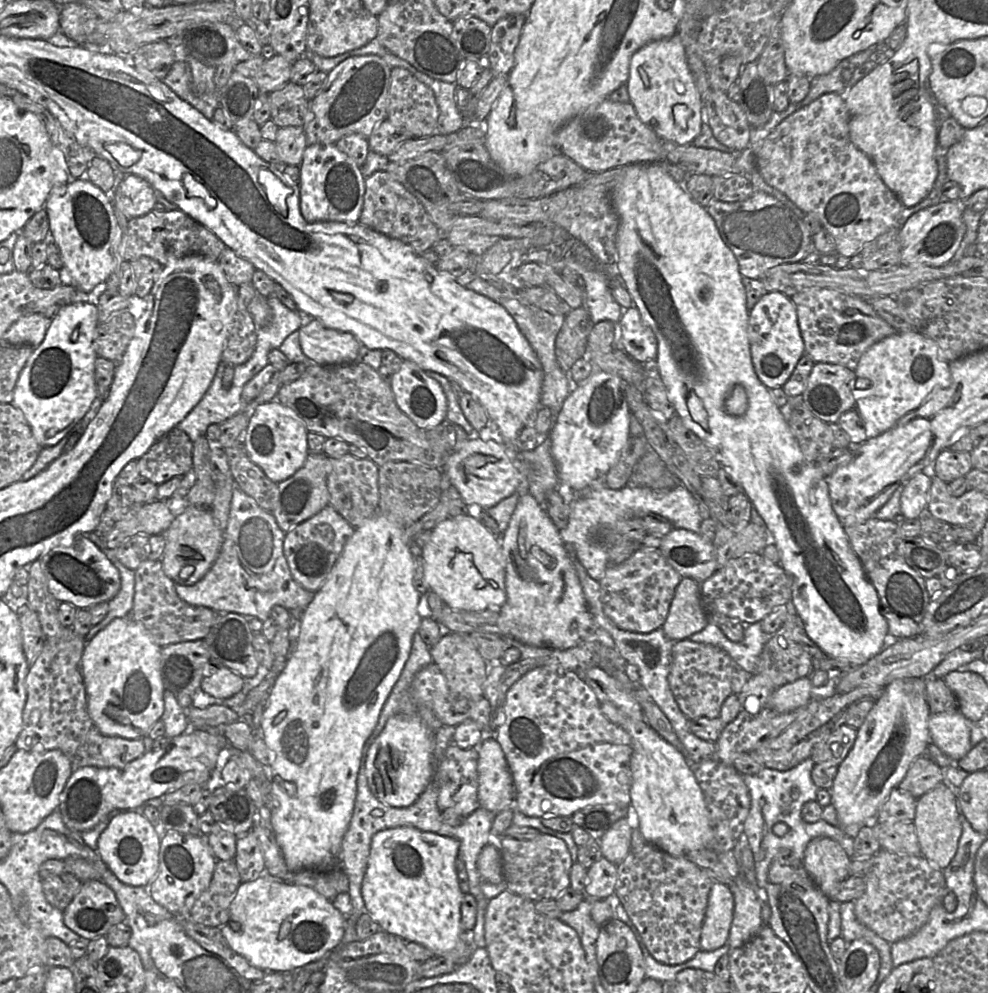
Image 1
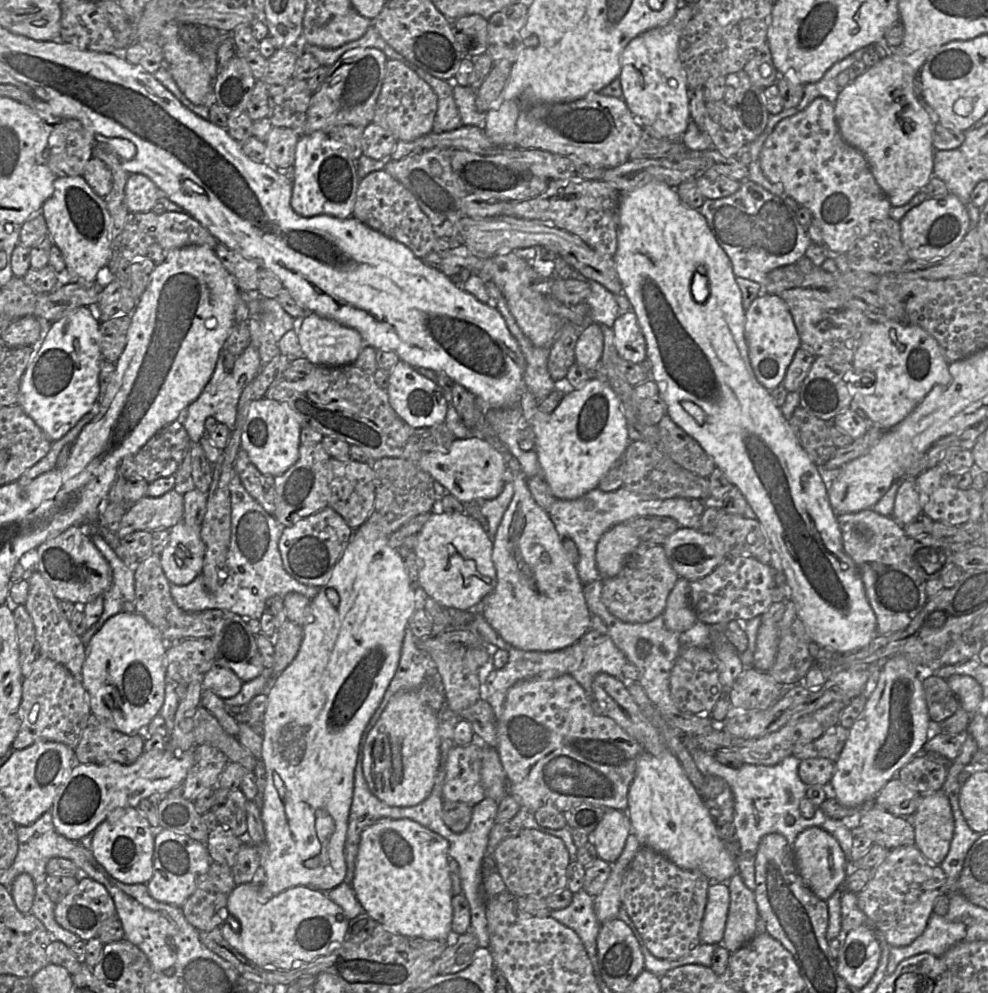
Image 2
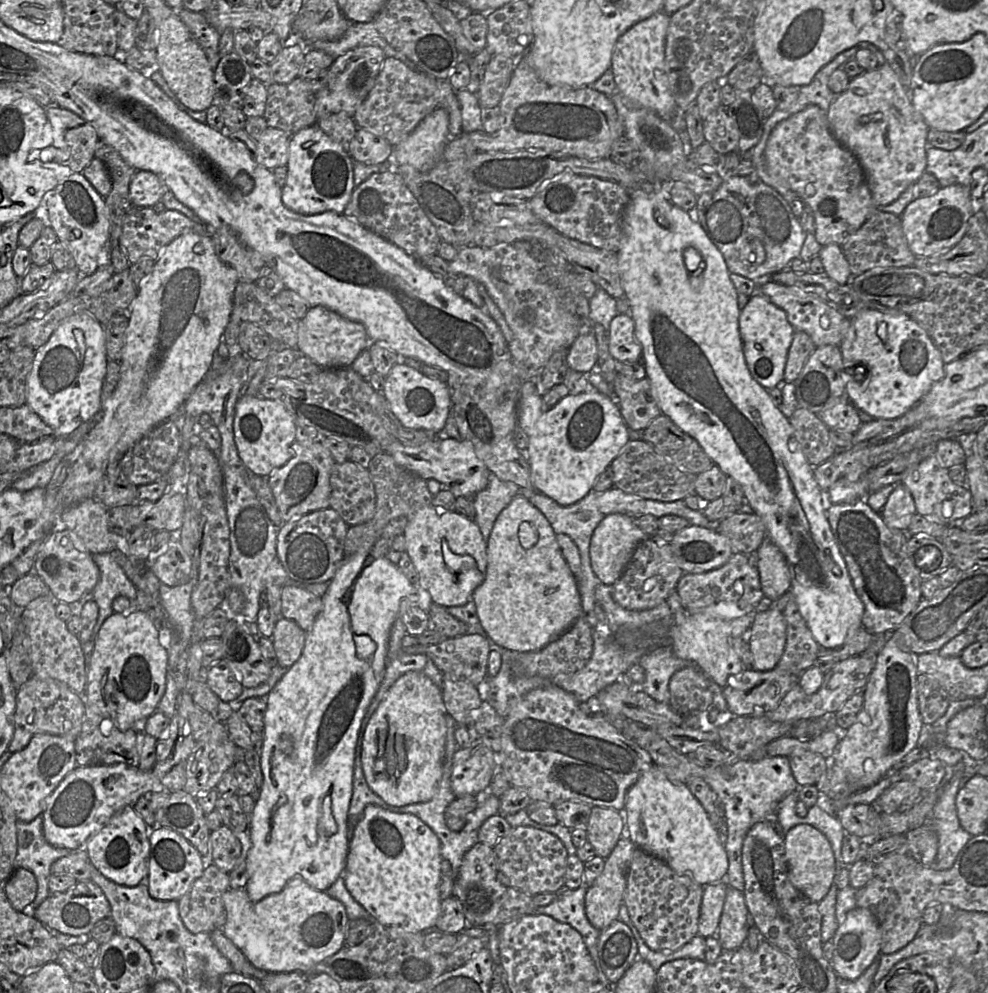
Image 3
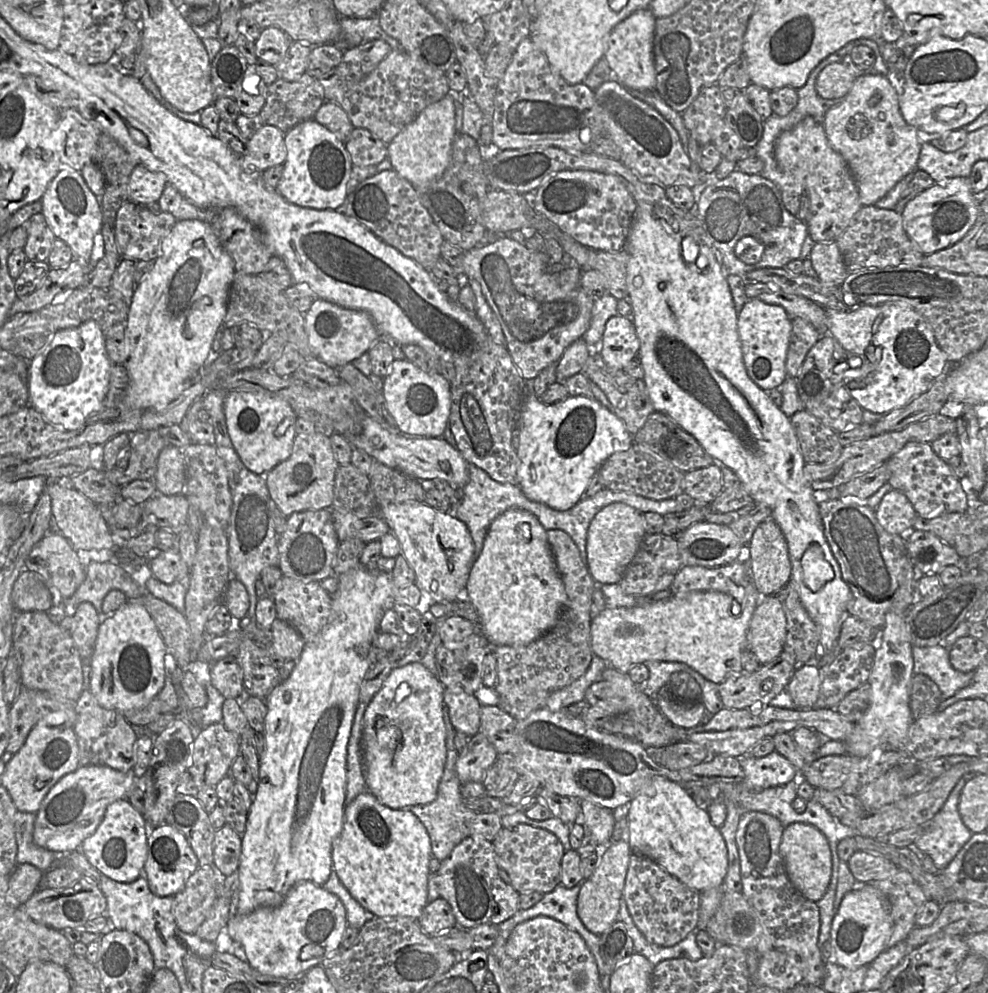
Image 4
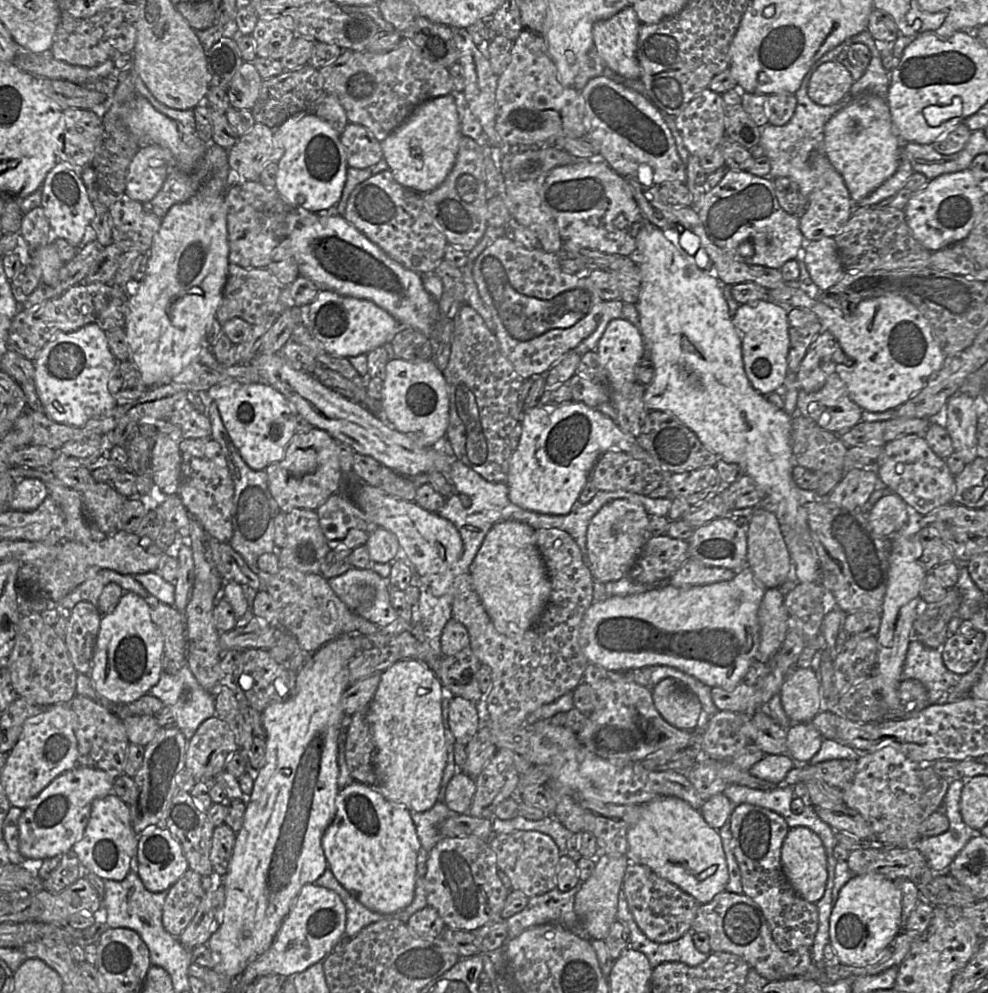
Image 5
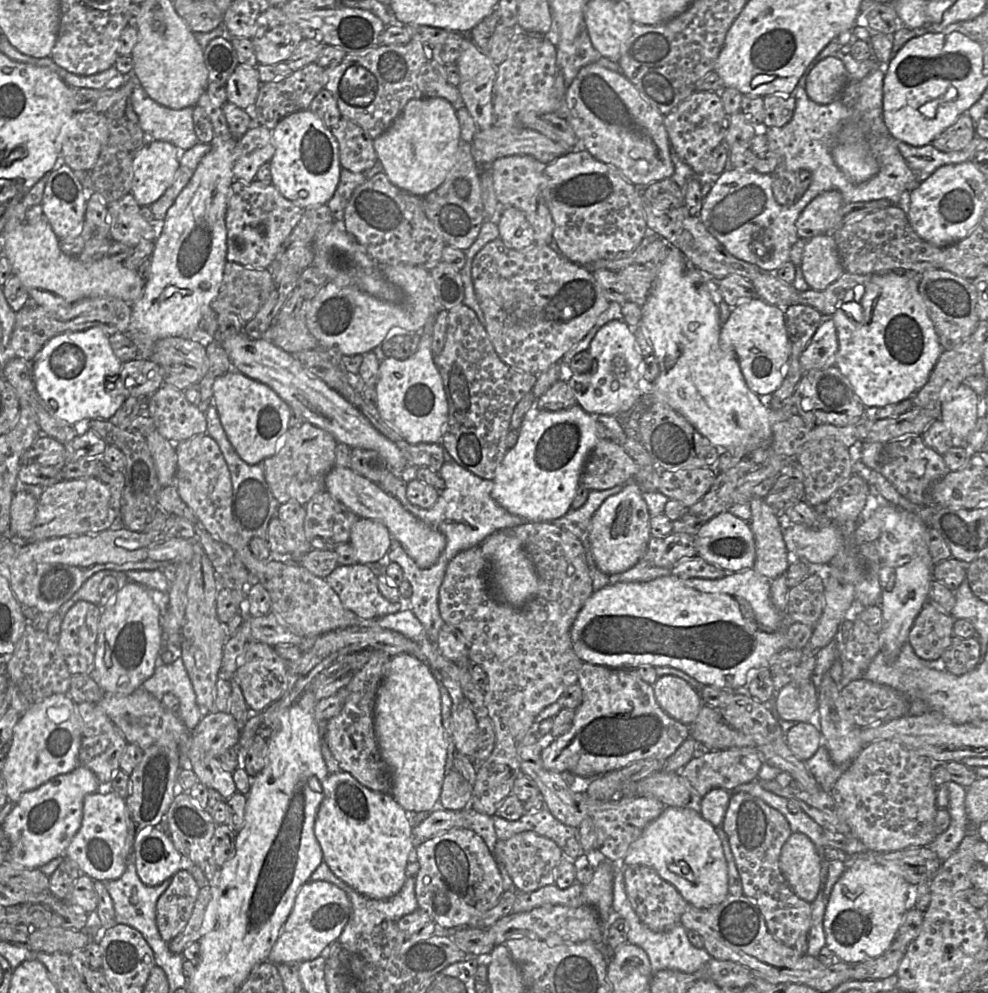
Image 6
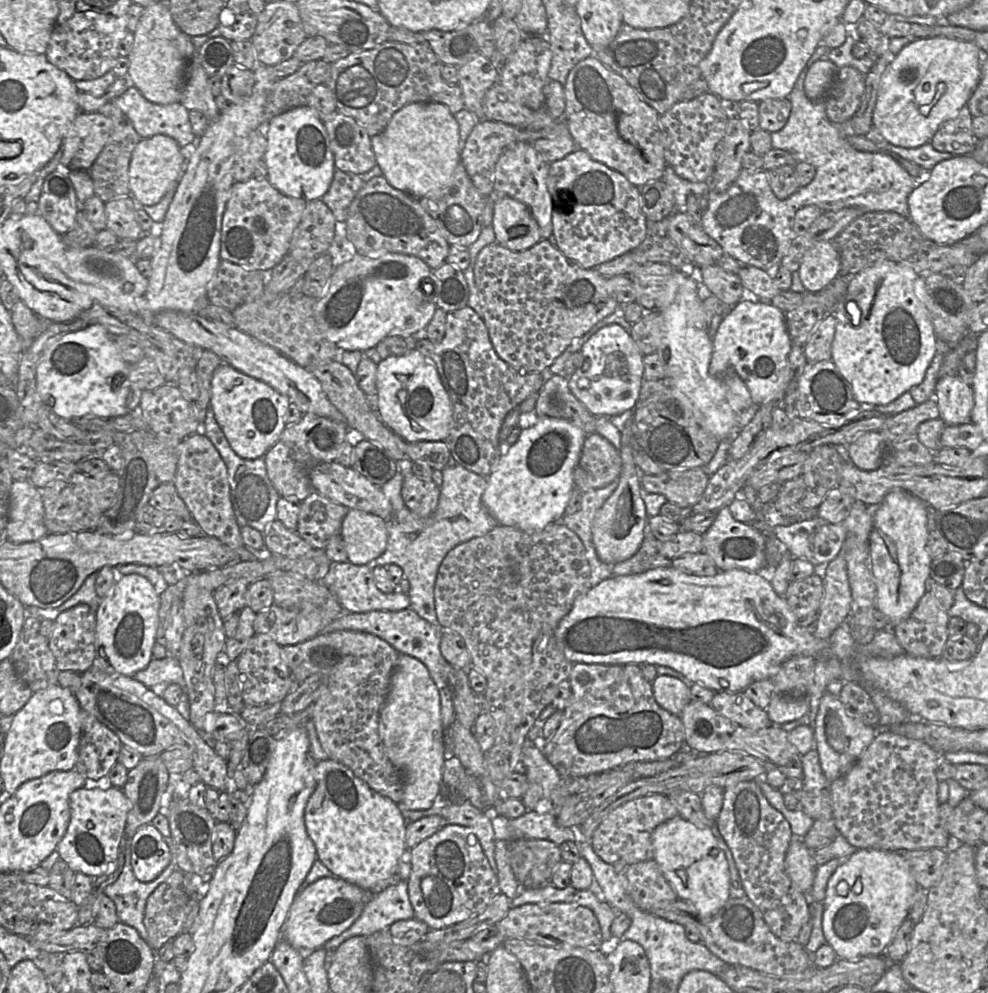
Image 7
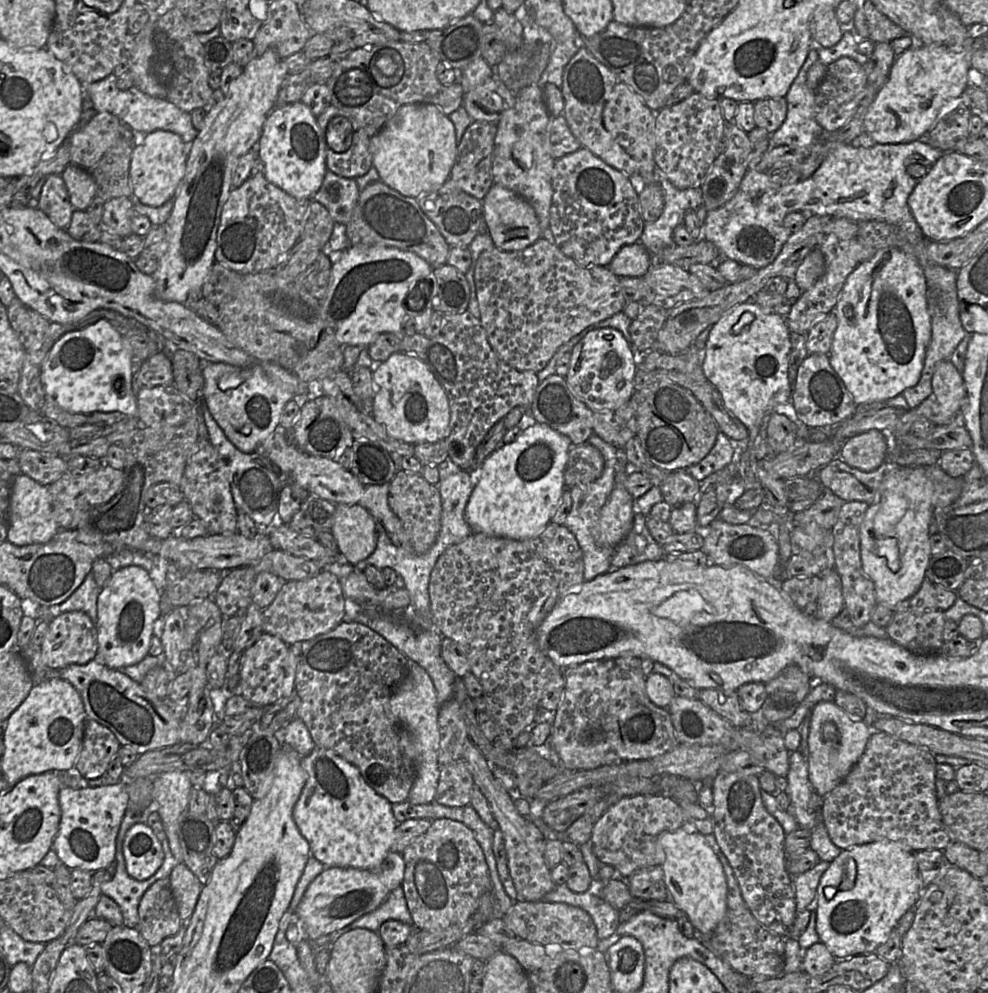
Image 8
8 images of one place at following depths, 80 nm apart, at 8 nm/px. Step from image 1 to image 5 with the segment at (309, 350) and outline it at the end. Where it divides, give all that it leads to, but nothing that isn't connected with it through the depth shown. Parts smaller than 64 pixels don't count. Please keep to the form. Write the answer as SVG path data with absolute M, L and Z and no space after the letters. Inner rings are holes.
M320 290L307 307L305 326L328 353L344 358L367 354L385 343L390 344L392 337L403 328L375 303L329 290Z

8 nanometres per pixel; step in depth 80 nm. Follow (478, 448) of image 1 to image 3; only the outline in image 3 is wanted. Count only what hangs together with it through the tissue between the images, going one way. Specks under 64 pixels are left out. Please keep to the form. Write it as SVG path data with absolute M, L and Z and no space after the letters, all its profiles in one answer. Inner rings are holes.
M432 440L418 446L407 446L395 441L386 447L384 452L391 455L401 467L424 479L436 480L455 497L472 497L486 488L488 476L491 473L485 464L477 458L473 444L465 440Z

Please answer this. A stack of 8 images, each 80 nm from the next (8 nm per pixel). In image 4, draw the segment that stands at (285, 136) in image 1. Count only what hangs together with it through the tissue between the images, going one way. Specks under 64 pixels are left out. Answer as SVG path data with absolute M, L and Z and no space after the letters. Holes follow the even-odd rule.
M262 125L246 143L241 154L241 167L247 174L262 173L266 169L283 165L287 150L282 131L272 125Z

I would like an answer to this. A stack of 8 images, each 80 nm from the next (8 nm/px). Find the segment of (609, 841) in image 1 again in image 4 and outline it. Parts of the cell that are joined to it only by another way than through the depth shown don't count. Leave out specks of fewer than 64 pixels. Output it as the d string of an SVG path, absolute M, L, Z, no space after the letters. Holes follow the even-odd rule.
M585 799L580 800L580 803L581 803L581 819L576 823L583 824L586 827L587 832L592 835L592 837L599 846L608 846L608 844L611 843L611 838L615 826L613 810L603 808Z

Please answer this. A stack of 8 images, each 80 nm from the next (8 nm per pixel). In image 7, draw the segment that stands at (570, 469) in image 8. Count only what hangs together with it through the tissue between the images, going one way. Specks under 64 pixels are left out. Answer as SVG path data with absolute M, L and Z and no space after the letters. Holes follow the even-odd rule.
M592 433L586 436L573 471L573 487L580 491L599 489L619 477L620 452L605 438Z

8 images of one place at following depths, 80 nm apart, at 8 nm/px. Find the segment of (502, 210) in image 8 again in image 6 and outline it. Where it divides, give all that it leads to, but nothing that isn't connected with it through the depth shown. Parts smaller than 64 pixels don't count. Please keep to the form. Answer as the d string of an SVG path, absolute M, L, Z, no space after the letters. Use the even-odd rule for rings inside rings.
M504 207L497 225L499 239L508 248L526 250L536 243L534 230L525 214L515 207Z

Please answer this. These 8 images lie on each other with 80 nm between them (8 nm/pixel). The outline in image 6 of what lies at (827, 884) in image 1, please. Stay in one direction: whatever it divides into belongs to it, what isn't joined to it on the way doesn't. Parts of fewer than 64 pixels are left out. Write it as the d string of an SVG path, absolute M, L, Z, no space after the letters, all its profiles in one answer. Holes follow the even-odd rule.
M791 833L780 854L780 868L793 892L812 903L823 891L821 861L811 839L803 833Z

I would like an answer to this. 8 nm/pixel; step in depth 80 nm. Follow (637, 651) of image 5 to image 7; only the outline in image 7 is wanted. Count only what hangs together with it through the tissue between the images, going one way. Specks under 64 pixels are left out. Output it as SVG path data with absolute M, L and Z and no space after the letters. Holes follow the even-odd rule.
M672 566L658 567L643 573L611 576L598 585L591 587L574 600L569 613L559 622L555 638L566 659L571 663L625 665L625 664L653 664L666 666L683 674L687 679L717 692L737 693L744 691L751 683L759 680L771 679L781 665L796 655L810 656L817 660L828 649L828 639L819 639L812 633L798 625L799 618L789 607L786 598L778 595L771 582L756 572L743 569L719 571L714 576L697 576L681 572Z

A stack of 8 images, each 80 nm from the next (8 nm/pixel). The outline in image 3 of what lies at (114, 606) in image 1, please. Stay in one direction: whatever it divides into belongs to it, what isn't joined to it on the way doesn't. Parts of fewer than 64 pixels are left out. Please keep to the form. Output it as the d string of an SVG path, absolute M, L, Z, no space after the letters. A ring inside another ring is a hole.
M95 553L92 554L92 558L99 569L100 573L99 581L90 593L86 594L79 601L74 602L70 605L71 616L80 615L83 605L88 600L94 600L98 605L98 619L93 629L92 637L88 642L82 645L83 653L85 654L86 659L86 676L87 676L87 662L89 662L94 646L94 641L99 632L99 628L101 627L103 622L114 613L114 610L112 608L113 600L118 596L125 596L130 601L135 601L137 597L137 588L126 576L123 569L112 559L109 553Z

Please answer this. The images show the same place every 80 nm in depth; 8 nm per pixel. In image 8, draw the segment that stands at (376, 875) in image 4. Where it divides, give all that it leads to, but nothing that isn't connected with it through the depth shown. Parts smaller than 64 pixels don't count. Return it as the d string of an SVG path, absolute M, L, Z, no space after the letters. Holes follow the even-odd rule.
M316 747L309 755L301 758L301 767L306 773L306 783L299 799L293 807L293 819L301 835L308 842L311 855L320 861L325 867L357 868L362 870L372 870L380 866L386 858L394 841L394 832L398 823L392 812L392 804L381 795L377 794L363 779L356 766L347 762L331 750Z

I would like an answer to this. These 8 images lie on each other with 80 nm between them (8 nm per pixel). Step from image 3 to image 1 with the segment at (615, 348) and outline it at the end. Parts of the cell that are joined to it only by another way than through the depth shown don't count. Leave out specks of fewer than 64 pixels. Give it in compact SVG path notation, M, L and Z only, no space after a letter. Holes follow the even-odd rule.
M637 308L624 309L617 325L622 349L630 358L640 364L656 360L657 338L643 323Z

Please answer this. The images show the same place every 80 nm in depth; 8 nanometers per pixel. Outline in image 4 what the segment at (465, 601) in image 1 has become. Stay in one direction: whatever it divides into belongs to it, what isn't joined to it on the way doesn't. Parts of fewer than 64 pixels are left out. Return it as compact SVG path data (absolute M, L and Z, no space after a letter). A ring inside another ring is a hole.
M417 501L379 507L378 515L398 539L401 555L413 570L419 590L428 592L435 603L453 602L463 596L475 559L472 537L462 521Z

